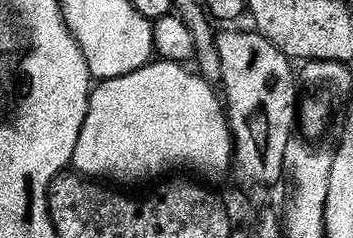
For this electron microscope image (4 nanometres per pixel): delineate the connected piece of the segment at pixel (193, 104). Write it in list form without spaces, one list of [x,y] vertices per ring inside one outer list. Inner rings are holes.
[[[155,60],[129,76],[100,81],[92,89],[89,108],[85,116],[85,124],[81,128],[81,136],[77,140],[77,148],[73,152],[71,166],[80,175],[92,180],[106,180],[111,184],[119,184],[115,182],[143,182],[146,178],[155,178],[158,174],[169,173],[170,170],[192,170],[193,173],[204,174],[207,178],[219,178],[227,169],[230,171],[233,166],[233,139],[231,137],[231,123],[227,121],[224,103],[221,101],[220,95],[215,88],[207,84],[203,78],[200,78],[198,73],[191,71],[190,74],[187,69],[186,65],[178,62]]]

